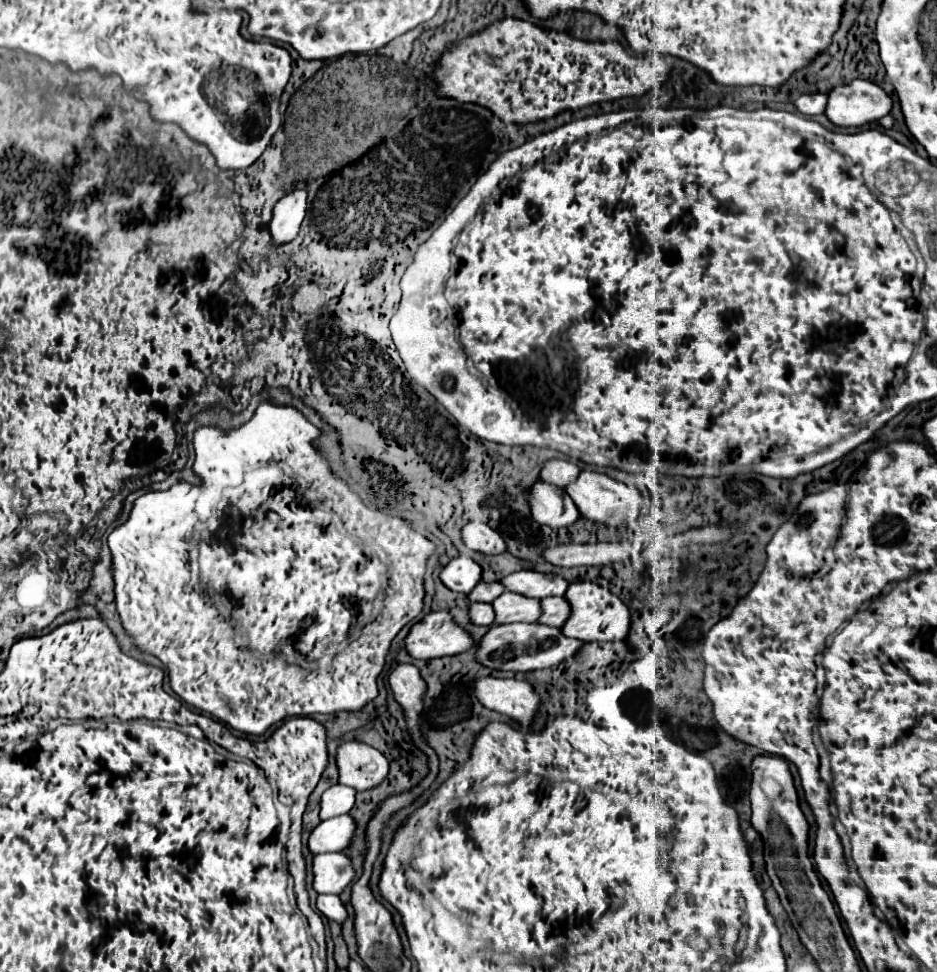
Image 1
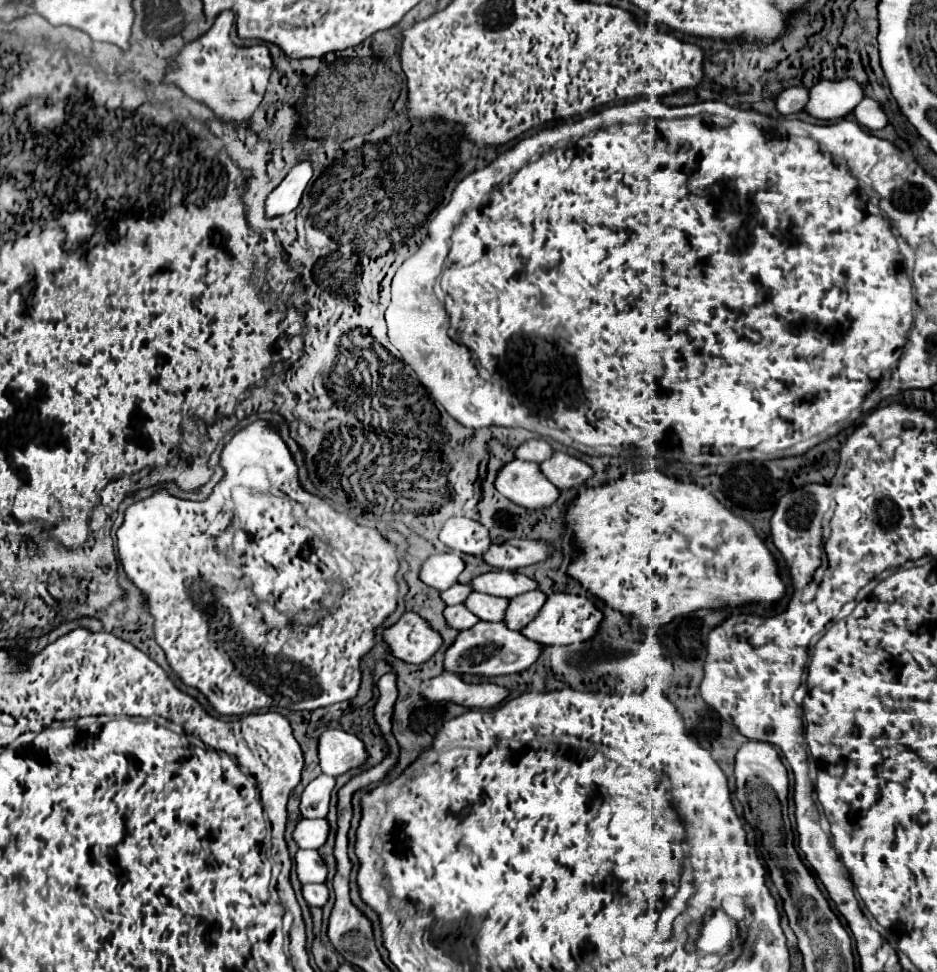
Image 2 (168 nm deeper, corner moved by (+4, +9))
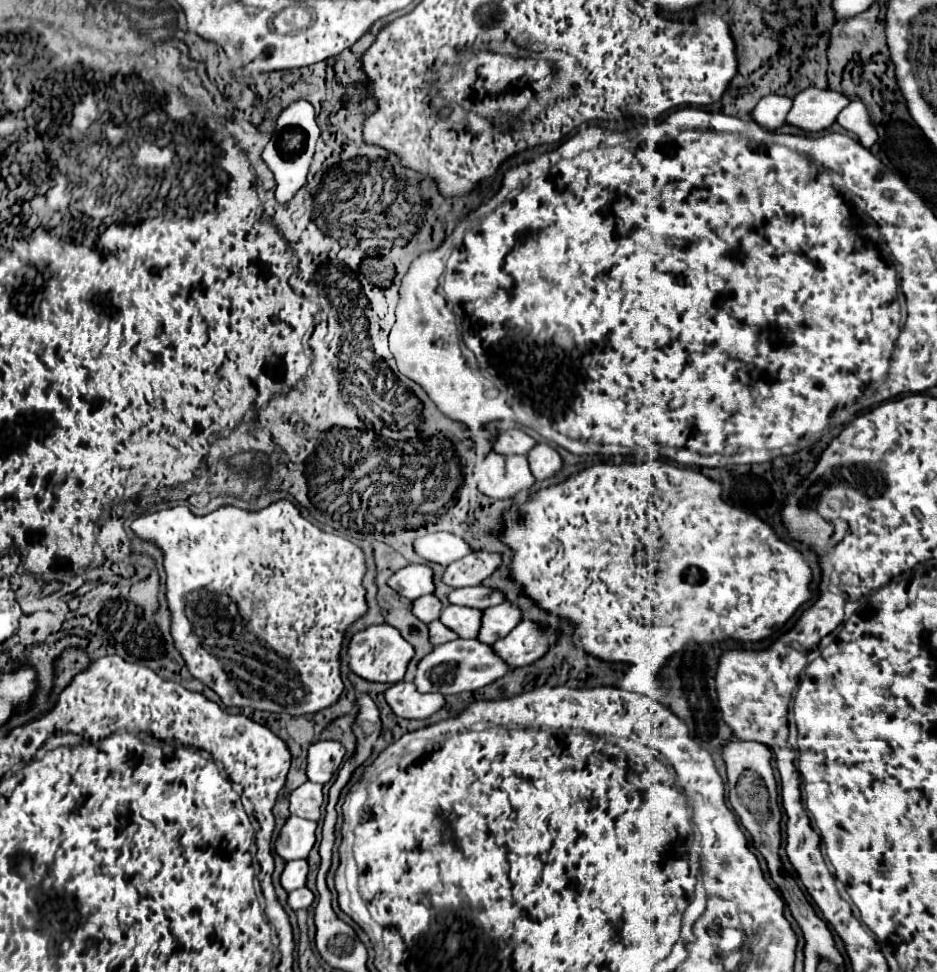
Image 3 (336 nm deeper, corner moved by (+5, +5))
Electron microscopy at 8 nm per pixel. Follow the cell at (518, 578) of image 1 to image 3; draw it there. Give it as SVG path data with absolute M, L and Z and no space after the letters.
M469 586L469 588L457 588L449 594L449 602L451 604L459 604L459 606L471 606L471 608L479 608L485 610L489 606L497 606L501 602L505 602L505 594L487 586Z

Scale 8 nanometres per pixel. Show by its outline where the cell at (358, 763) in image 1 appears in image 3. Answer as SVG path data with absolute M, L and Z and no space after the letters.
M323 740L309 746L307 776L311 782L327 784L345 758L345 746L337 740Z

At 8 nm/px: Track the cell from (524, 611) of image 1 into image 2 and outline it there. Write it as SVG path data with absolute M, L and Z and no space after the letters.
M472 592L464 600L464 606L484 622L500 622L502 614L506 610L506 602L508 600L504 600L504 598L494 598L494 596L488 596L488 594Z

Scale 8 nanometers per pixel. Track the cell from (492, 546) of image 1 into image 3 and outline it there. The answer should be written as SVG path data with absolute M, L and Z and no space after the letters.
M451 532L427 534L419 540L415 540L413 546L415 546L417 554L421 554L423 558L437 562L437 564L451 564L471 552L469 542L465 542L465 538L455 536Z

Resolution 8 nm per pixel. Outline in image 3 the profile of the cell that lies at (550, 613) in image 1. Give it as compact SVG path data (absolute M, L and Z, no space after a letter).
M503 602L491 606L483 612L483 624L479 630L479 640L493 644L497 638L505 638L523 620L523 610L513 602Z

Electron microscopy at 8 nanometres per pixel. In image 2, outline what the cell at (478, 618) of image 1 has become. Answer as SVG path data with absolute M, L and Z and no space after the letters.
M456 604L456 606L448 606L444 610L444 618L446 618L446 624L454 630L466 630L470 626L474 626L478 622L478 618L474 618L474 614L470 614L462 604Z

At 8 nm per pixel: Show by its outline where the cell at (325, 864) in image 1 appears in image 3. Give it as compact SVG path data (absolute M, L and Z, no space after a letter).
M293 860L285 864L285 870L281 874L281 884L287 892L293 892L297 888L303 888L307 884L309 864L307 860Z

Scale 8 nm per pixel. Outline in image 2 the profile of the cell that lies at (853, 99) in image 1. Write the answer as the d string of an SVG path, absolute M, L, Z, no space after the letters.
M822 80L810 88L804 112L818 120L836 120L850 114L862 98L864 92L854 80Z

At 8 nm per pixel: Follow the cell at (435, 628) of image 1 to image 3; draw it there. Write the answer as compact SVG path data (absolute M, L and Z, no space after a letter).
M379 624L379 626L369 626L367 630L353 636L353 640L349 644L349 666L355 674L359 674L365 680L395 684L395 682L403 680L413 654L415 654L413 646L409 642L405 642L405 638L401 636L401 632L397 628L393 628L389 624Z

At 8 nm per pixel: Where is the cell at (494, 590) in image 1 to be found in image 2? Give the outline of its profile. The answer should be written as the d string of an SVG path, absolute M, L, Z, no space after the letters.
M454 584L452 588L448 588L448 590L444 590L442 592L442 602L446 604L446 606L452 606L452 604L462 604L464 600L466 600L466 596L470 594L470 588L468 588L468 584Z

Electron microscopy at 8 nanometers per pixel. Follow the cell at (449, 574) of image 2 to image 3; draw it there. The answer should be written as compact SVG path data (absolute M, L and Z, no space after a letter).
M409 564L403 570L395 572L389 582L393 590L397 590L405 598L421 598L425 594L433 594L435 582L433 582L433 570L425 564Z

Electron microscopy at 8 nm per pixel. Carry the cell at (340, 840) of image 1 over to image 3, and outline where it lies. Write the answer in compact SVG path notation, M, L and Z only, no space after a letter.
M291 816L275 842L275 850L289 862L295 858L307 858L315 844L317 824L299 816Z

